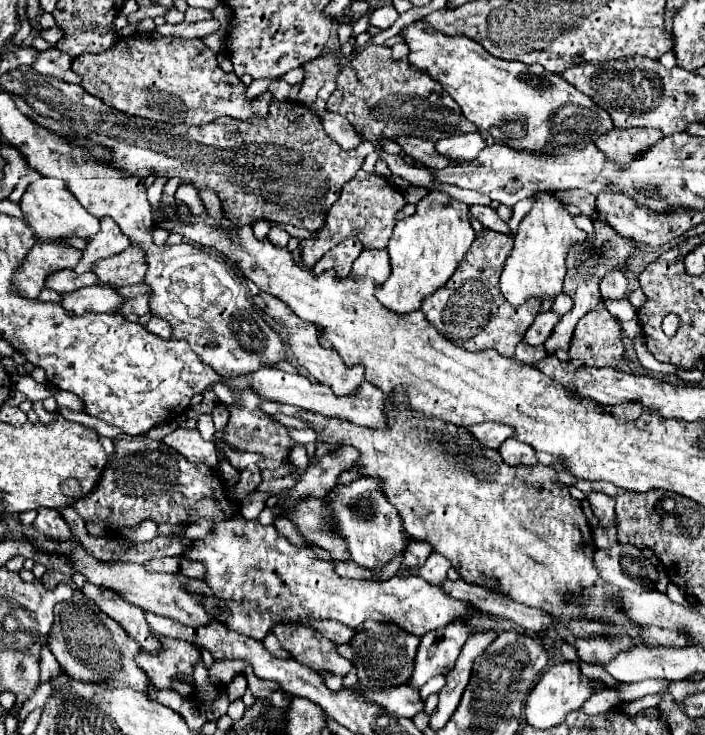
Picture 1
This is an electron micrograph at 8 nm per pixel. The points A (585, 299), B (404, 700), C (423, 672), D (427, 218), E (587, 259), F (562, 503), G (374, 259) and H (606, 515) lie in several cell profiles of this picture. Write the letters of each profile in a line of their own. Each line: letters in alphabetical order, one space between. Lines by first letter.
A E
B
C
D
F
G
H

